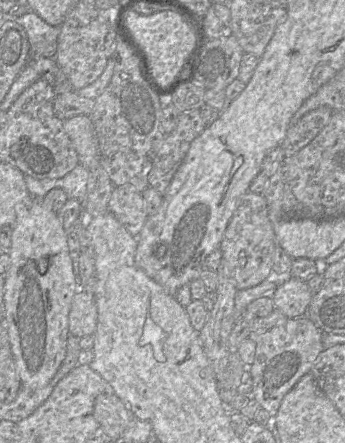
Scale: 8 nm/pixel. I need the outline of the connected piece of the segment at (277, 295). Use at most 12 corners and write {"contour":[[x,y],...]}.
{"contour":[[279,277],[273,302],[288,318],[307,315],[306,281]]}

